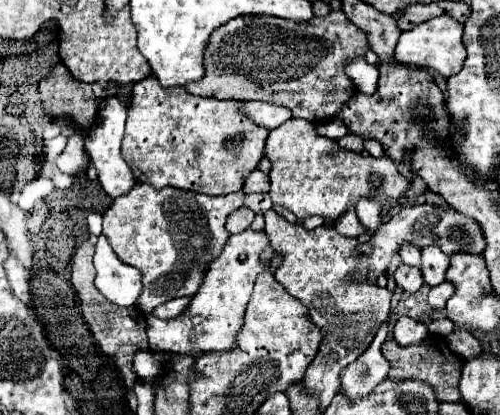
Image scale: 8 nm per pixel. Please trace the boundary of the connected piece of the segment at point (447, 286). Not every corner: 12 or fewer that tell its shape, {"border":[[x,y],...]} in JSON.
{"border":[[449,281],[429,291],[427,303],[441,311],[453,293]]}

